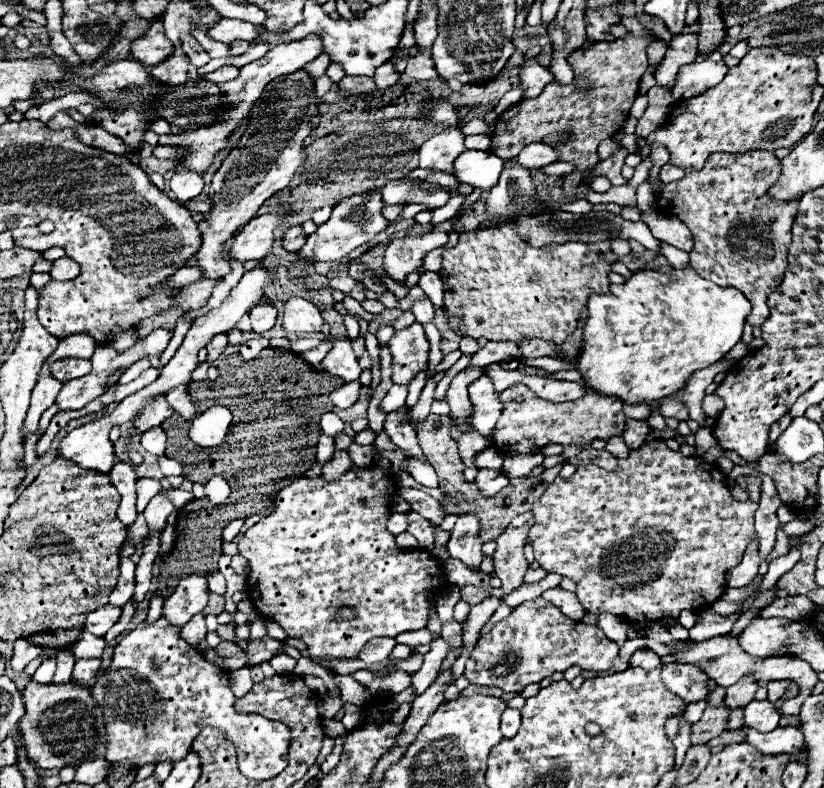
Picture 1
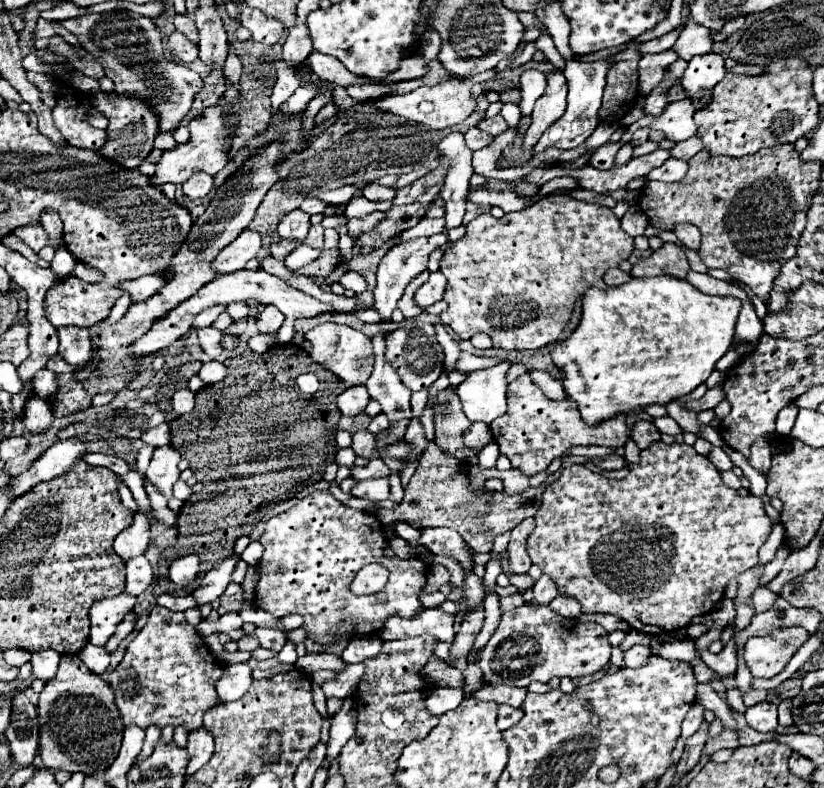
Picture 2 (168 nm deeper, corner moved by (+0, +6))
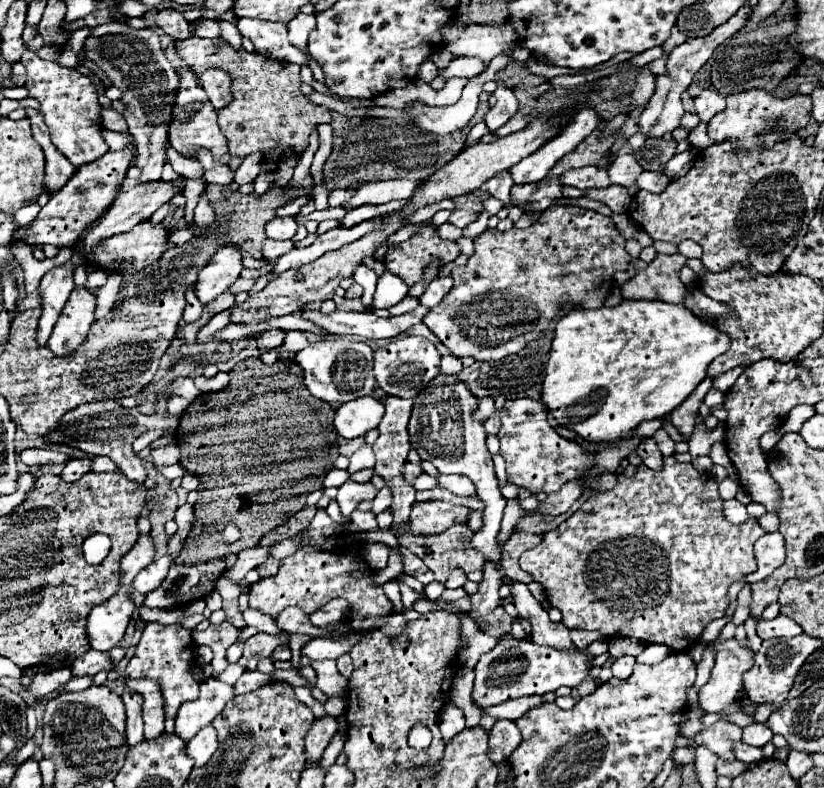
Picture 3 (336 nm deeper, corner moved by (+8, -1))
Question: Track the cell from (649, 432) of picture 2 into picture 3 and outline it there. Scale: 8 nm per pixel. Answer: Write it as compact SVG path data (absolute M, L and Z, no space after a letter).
M645 437L645 439L637 445L635 453L643 459L643 463L645 463L649 469L661 469L661 465L663 465L663 455L661 455L661 451L657 449L657 443L655 443L653 437Z

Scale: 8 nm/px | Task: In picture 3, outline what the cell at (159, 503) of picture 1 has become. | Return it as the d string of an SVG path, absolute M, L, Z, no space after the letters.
M169 443L167 447L159 447L151 451L151 459L153 459L153 467L157 471L161 471L165 465L171 463L179 463L179 447L175 443Z

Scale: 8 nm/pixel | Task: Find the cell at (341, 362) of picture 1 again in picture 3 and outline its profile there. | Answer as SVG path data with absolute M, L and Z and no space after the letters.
M323 339L309 343L295 355L295 363L305 371L305 385L313 397L331 405L341 405L357 397L365 397L377 385L373 375L373 351L367 343L349 339Z

